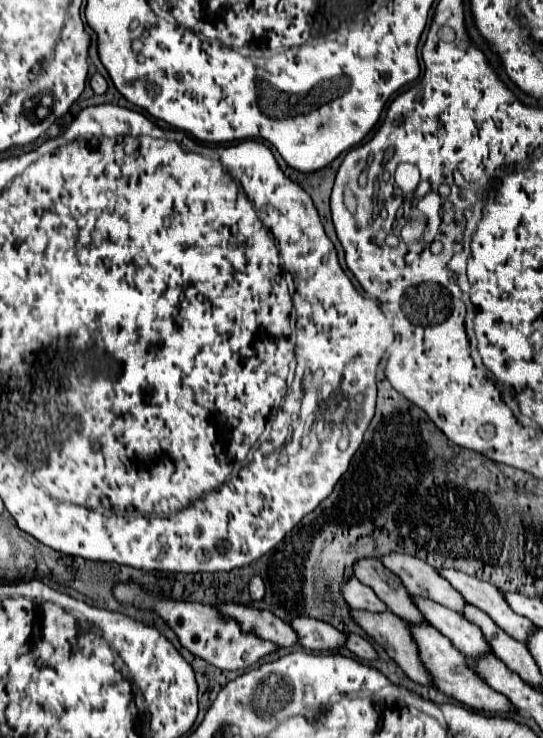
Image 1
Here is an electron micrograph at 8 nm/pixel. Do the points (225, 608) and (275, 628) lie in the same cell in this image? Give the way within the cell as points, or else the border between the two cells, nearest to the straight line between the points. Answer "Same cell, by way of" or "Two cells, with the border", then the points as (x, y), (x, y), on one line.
Same cell, by way of (251, 616)

